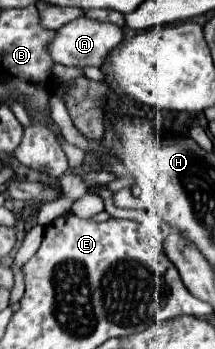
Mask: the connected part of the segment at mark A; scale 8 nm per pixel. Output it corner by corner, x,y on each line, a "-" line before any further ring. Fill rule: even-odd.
80,17
78,21
70,21
70,25
64,25
62,29
58,29
58,35
50,43
50,53
52,53
52,59
60,65
102,67
108,53
112,49
116,49
122,43
122,39
124,39
122,27
104,23
104,21
96,21
96,19
88,19
88,17

